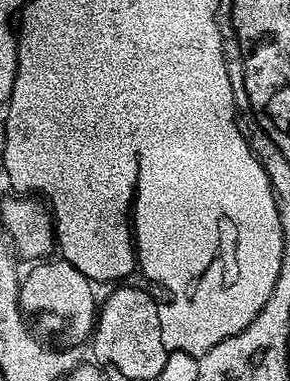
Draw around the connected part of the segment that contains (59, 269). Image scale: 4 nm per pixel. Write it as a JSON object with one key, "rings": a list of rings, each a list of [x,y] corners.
{"rings":[[[61,258],[44,260],[33,266],[35,267],[30,269],[20,282],[21,311],[29,315],[31,315],[30,313],[48,314],[48,316],[53,317],[57,314],[64,314],[64,316],[68,316],[71,342],[74,344],[87,343],[93,335],[98,308],[92,303],[88,284],[84,282],[84,274]]]}

